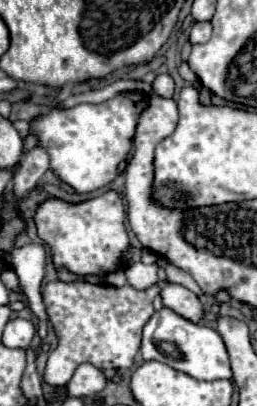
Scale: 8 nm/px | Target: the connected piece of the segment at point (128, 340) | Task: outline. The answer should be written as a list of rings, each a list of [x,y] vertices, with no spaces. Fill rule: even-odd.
[[[49,281],[41,295],[49,315],[49,321],[59,339],[55,351],[49,353],[47,367],[43,373],[45,383],[65,385],[77,365],[93,363],[99,369],[129,369],[141,345],[141,331],[149,317],[155,313],[153,299],[161,293],[167,281],[157,281],[149,289],[135,289],[131,285],[111,287],[93,285],[89,281]],[[61,381],[61,383],[55,383]]]

